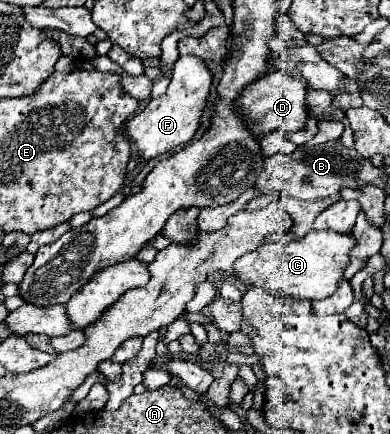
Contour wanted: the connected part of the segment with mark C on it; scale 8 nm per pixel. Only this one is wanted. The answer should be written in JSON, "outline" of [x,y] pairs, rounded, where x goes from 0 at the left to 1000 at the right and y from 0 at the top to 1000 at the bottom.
{"outline":[[[797,528],[777,551],[674,560],[664,574],[628,583],[597,611],[597,638],[644,661],[669,661],[700,684],[746,689],[833,689],[844,684],[879,638],[879,620],[895,606],[895,574],[905,569],[900,541],[854,532]]]}

